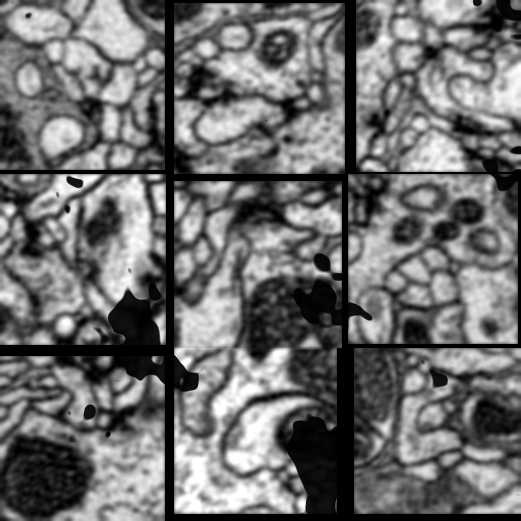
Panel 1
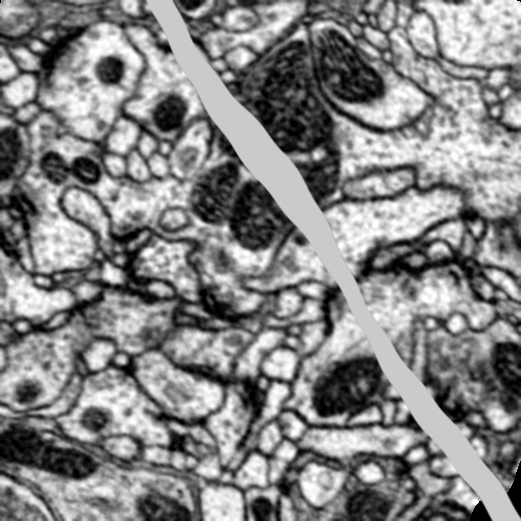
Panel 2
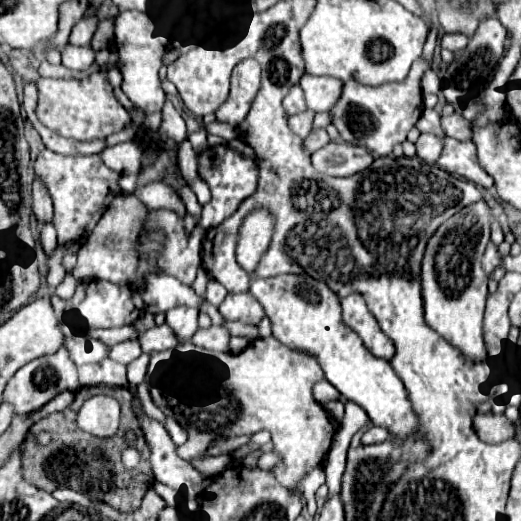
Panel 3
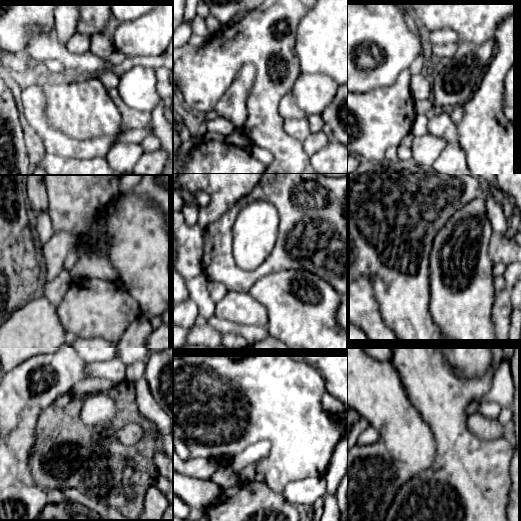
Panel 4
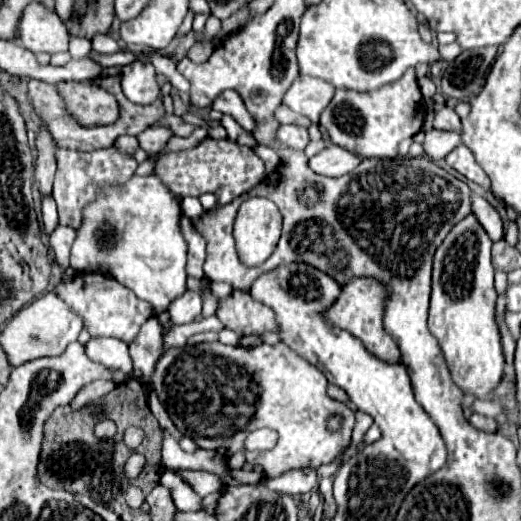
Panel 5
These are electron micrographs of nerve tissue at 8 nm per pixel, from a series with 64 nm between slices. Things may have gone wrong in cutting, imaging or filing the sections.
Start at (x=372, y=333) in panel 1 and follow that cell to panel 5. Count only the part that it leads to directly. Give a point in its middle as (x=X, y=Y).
(x=334, y=162)

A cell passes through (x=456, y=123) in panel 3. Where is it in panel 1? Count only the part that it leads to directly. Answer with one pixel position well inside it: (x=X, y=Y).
(x=434, y=417)

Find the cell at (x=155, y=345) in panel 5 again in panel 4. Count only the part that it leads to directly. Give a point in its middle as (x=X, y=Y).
(x=135, y=348)

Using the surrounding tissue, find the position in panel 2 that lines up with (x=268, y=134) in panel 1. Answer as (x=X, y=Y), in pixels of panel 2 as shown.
(x=165, y=359)

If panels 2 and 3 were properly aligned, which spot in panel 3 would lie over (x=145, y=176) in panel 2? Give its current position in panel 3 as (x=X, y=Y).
(x=301, y=128)

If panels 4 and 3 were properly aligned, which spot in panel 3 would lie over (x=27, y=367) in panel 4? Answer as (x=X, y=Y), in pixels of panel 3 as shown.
(x=29, y=369)

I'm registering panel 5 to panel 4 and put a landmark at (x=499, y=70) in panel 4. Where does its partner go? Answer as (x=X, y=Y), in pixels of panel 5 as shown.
(x=507, y=66)

